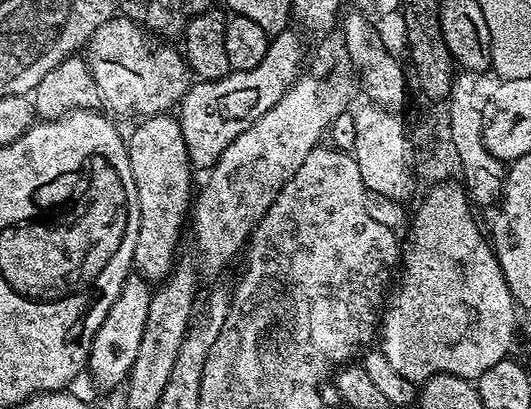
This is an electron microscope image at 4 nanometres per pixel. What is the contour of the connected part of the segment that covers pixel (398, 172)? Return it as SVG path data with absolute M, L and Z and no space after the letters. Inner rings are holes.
M365 105L352 122L350 147L358 164L358 172L362 172L365 191L373 190L378 192L378 196L386 196L401 204L407 203L418 181L417 167L412 167L412 142L408 139L408 130L396 115L399 113L383 106Z

